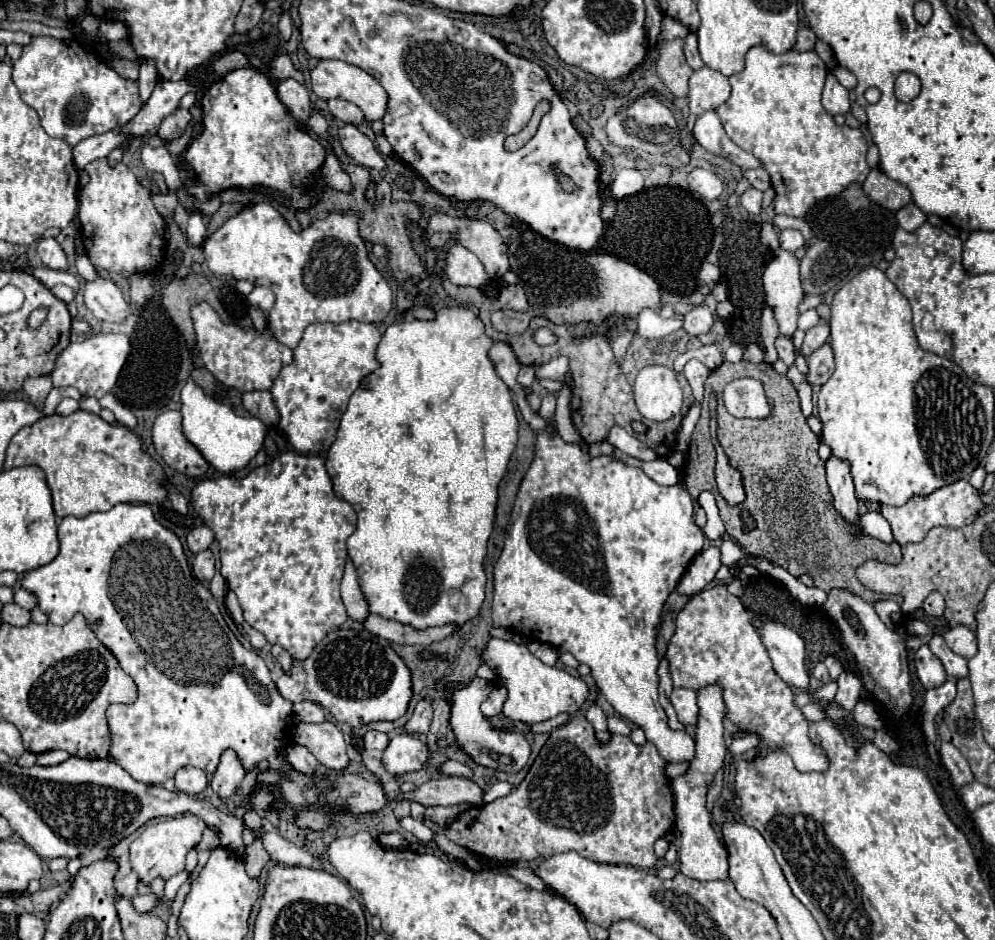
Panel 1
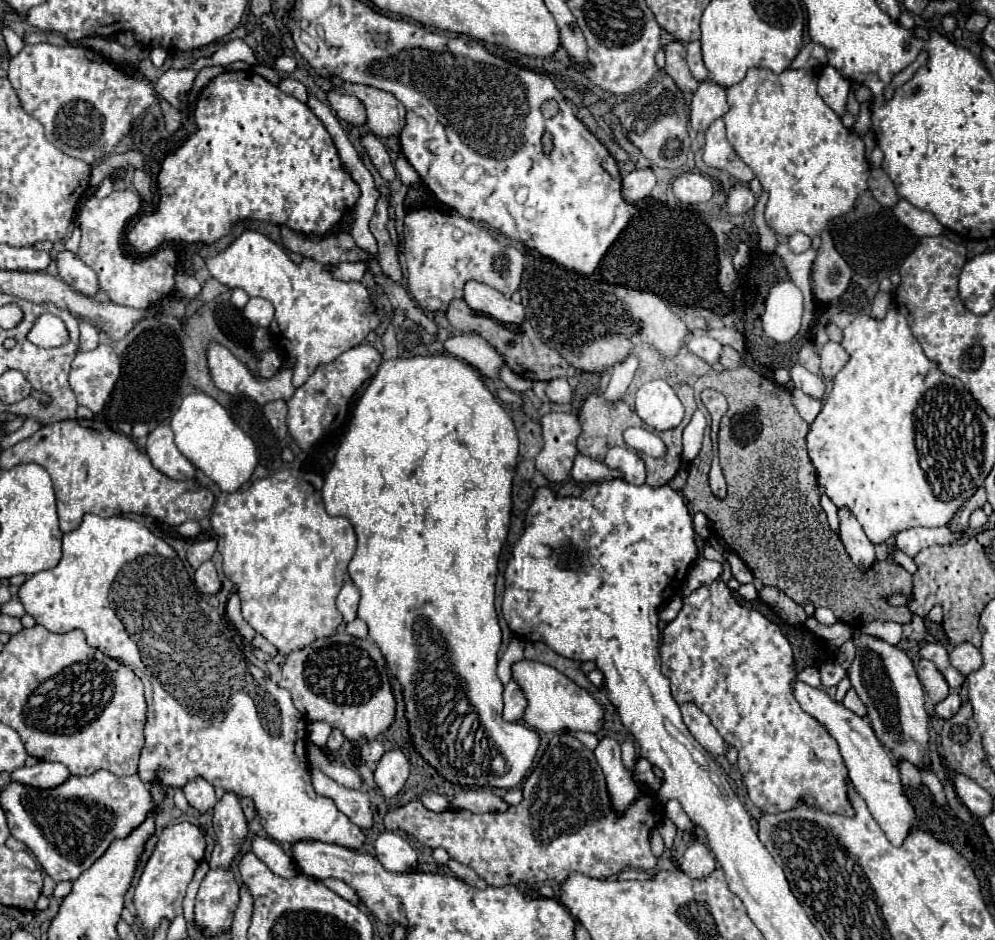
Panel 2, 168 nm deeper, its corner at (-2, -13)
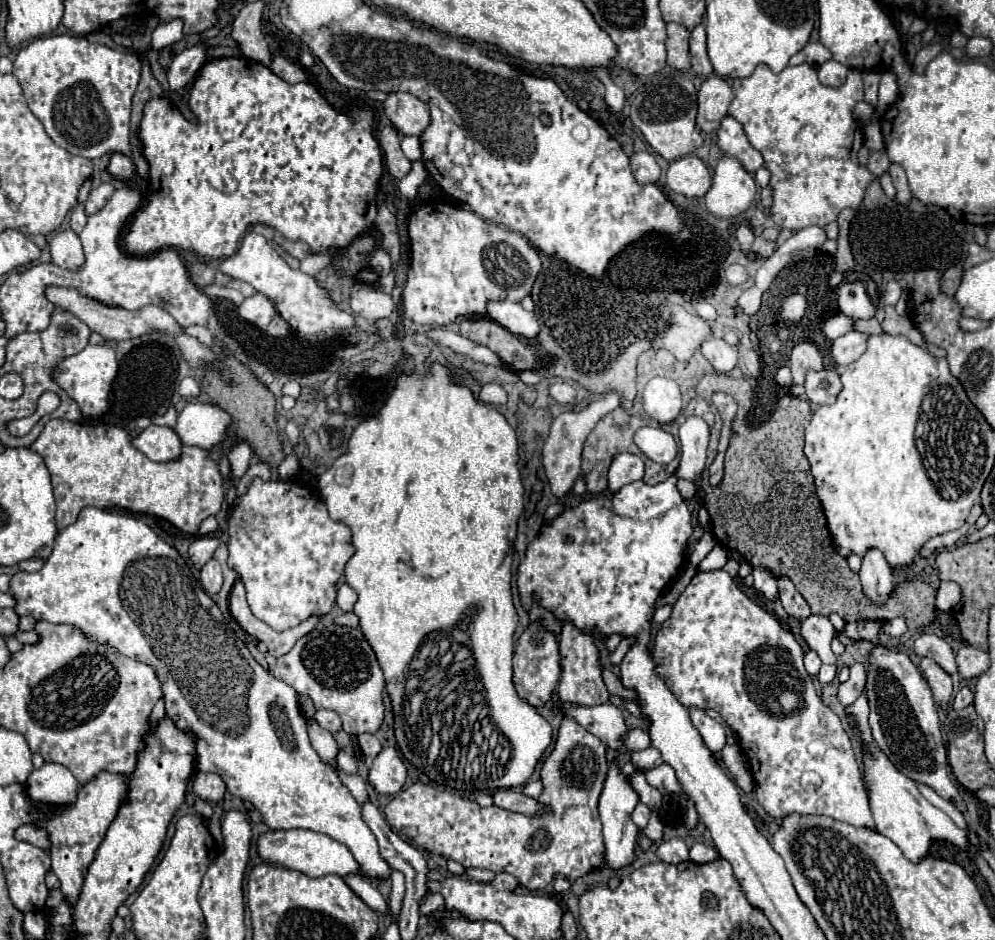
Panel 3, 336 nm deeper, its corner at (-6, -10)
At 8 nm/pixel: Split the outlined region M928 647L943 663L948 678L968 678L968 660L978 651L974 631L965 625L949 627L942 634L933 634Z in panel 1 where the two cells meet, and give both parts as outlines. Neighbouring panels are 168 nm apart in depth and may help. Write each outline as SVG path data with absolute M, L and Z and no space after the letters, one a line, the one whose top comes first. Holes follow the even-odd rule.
M965 625L949 627L948 630L942 633L942 637L951 651L961 655L961 657L965 657L965 659L971 659L978 651L976 634Z
M933 634L928 647L943 663L948 678L954 680L968 678L968 659L951 651L945 644L942 634Z

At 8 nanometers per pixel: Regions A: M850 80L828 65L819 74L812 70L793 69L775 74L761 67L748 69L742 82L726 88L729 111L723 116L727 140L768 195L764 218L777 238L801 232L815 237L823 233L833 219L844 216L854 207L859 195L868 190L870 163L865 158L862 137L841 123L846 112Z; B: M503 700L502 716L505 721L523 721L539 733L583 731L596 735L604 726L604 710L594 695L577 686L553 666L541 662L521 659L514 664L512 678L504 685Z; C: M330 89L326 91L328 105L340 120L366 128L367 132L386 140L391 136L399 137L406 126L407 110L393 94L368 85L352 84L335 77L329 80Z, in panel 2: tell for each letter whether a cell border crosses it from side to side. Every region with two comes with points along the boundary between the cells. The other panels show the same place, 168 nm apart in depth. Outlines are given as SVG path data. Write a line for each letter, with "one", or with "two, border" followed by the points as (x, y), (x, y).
A: two, border (818, 74), (816, 83), (818, 95), (840, 116)
B: two, border (512, 676), (526, 697), (527, 704), (523, 712), (523, 720)
C: two, border (330, 88), (340, 93), (353, 93), (358, 98), (365, 108), (365, 127)

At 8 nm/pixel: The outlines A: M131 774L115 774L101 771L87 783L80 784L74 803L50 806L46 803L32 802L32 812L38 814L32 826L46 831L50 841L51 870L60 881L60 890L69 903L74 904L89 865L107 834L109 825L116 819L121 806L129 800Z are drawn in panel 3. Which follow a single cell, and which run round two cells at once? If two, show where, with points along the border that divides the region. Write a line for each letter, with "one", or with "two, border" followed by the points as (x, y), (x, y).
A: one

